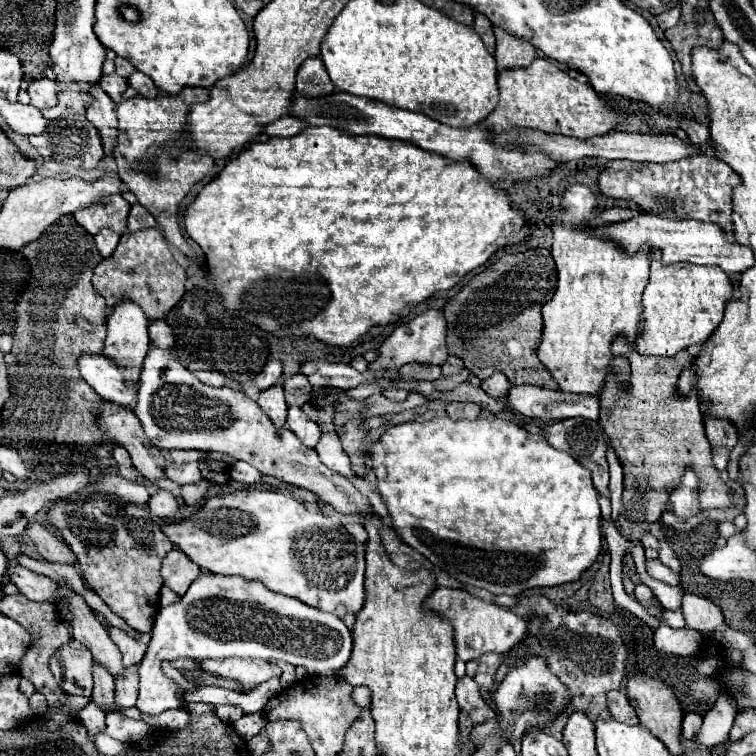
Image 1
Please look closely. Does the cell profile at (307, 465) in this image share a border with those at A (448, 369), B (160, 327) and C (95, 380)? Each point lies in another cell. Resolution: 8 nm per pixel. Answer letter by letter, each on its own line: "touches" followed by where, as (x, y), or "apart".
A: apart
B: touches (161, 349)
C: touches (136, 397)

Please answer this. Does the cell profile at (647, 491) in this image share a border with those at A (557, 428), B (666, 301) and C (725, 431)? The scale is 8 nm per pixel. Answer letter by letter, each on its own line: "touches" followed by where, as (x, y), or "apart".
A: touches (602, 430)
B: touches (656, 355)
C: touches (705, 433)

